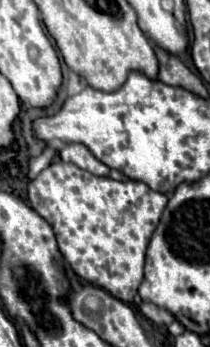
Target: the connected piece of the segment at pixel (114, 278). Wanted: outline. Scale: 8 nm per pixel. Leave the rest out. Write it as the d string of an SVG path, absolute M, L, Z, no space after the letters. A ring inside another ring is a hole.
M52 162L28 184L32 208L52 222L58 248L74 272L130 304L144 278L144 254L168 198L142 182L98 178L78 166Z

